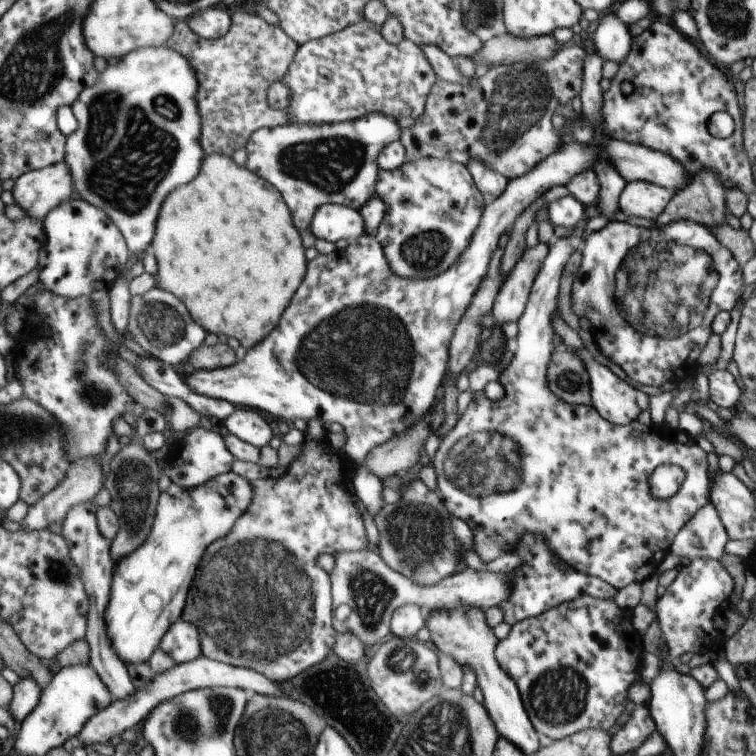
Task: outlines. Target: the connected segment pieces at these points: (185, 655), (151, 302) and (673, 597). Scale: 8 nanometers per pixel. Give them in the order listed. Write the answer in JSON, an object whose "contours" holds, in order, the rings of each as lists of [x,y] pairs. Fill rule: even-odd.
{"contours":[[[[181,620],[173,624],[173,630],[169,630],[165,642],[161,642],[161,648],[171,654],[179,664],[185,664],[201,655],[201,643],[195,626]]],[[[156,286],[142,296],[134,296],[128,330],[151,357],[175,367],[188,360],[189,354],[204,342],[206,334],[190,319],[185,304],[175,294]]],[[[693,558],[687,566],[682,566],[677,572],[677,576],[667,588],[665,594],[658,598],[655,604],[655,618],[661,631],[661,638],[665,642],[669,652],[669,657],[673,665],[679,665],[679,656],[687,652],[707,653],[710,656],[724,652],[727,637],[721,632],[720,628],[715,626],[713,618],[719,616],[723,618],[725,610],[731,608],[729,595],[733,590],[733,582],[727,571],[721,566],[720,562],[709,560],[709,558]]]]}

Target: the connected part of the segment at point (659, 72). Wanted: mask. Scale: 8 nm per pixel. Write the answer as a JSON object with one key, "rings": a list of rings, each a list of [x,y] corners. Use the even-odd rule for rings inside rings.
{"rings":[[[653,22],[639,36],[632,38],[632,49],[618,66],[617,73],[610,79],[609,88],[603,93],[603,132],[607,132],[611,139],[639,144],[671,156],[673,160],[681,162],[687,178],[691,179],[699,170],[711,170],[719,174],[723,188],[737,188],[746,196],[754,192],[750,165],[741,148],[741,112],[735,100],[733,84],[715,66],[711,66],[689,40],[679,36],[679,32],[675,32],[675,28],[671,28],[669,24]],[[623,81],[630,82],[633,86],[630,94],[620,92],[619,84]],[[718,111],[726,112],[733,119],[733,133],[729,138],[713,138],[707,131],[709,116]]]}

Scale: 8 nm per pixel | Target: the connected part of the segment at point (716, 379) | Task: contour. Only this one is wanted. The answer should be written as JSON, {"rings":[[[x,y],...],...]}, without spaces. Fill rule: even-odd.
{"rings":[[[707,370],[709,399],[719,408],[732,409],[739,400],[739,388],[727,370]]]}

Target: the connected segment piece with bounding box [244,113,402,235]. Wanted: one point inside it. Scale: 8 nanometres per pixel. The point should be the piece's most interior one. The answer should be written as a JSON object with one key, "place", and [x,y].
{"place":[310,166]}

